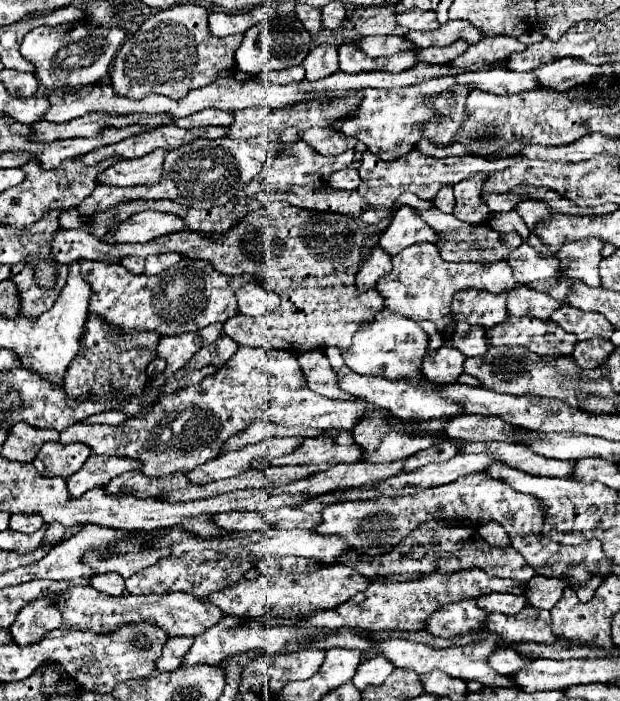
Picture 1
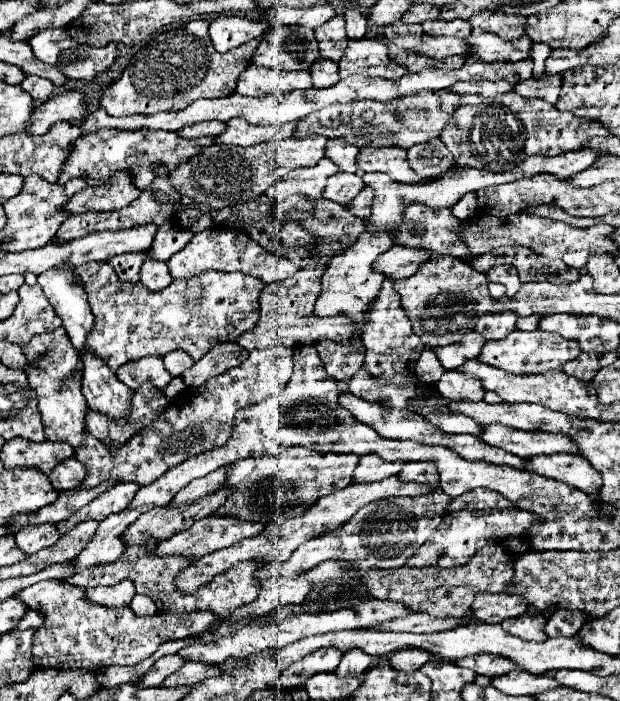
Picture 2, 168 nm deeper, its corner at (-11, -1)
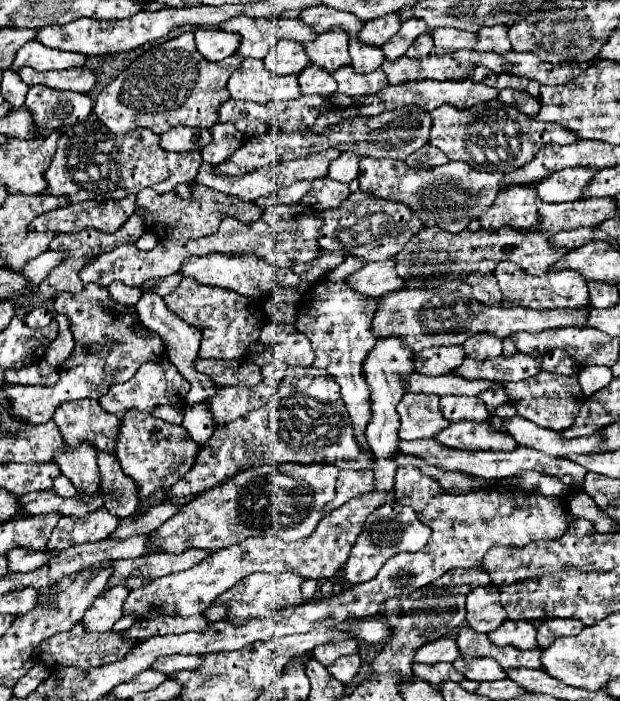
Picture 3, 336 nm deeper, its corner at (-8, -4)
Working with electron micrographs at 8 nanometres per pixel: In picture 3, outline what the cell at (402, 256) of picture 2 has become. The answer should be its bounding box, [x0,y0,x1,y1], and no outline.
[346,259,404,297]

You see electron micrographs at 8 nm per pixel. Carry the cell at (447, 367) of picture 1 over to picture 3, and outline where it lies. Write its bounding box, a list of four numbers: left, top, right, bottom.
[440,397,488,423]

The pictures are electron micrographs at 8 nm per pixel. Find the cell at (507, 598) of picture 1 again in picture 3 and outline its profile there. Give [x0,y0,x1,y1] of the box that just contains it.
[466,587,506,633]

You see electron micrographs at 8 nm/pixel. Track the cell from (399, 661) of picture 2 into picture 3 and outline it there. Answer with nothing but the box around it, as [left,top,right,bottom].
[416,635,460,663]

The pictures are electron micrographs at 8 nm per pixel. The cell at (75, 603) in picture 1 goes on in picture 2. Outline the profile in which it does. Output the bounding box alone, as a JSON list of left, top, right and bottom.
[17,580,223,672]

